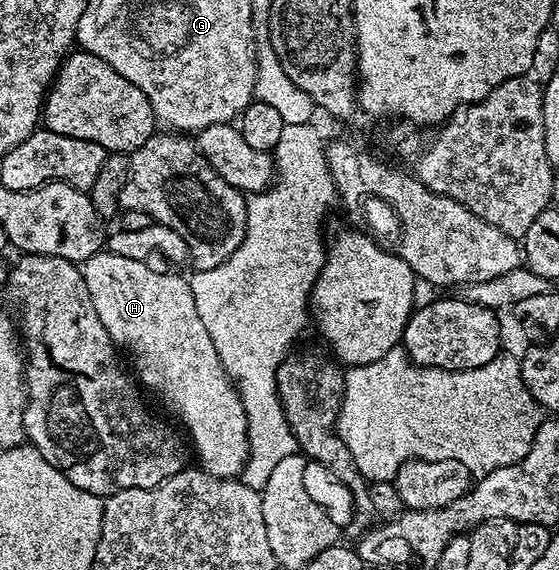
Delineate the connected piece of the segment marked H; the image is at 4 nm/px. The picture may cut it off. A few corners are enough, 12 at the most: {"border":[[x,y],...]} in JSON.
{"border":[[106,249],[81,263],[111,340],[238,478],[239,392],[190,280]]}

